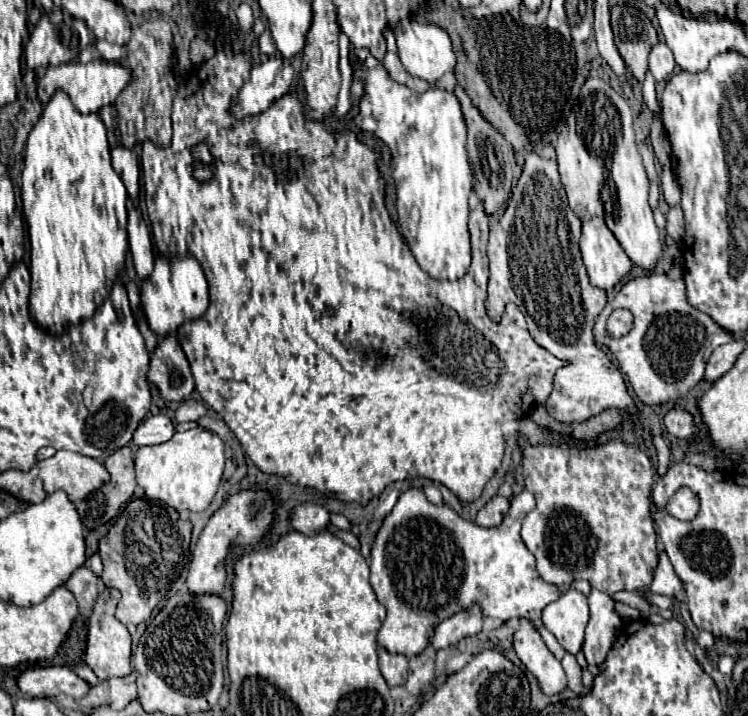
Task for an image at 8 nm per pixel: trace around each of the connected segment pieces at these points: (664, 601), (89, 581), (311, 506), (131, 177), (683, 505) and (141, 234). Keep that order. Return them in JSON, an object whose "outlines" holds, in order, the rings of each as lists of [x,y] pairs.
{"outlines":[[[[642,590],[638,591],[639,595],[644,599],[647,599],[649,603],[657,605],[659,609],[671,609],[675,605],[675,597],[667,597],[667,595],[645,595]]],[[[81,567],[77,569],[69,581],[65,583],[65,587],[77,597],[77,603],[83,611],[91,611],[97,597],[99,597],[99,585],[101,579],[91,571],[91,567]]],[[[305,503],[299,505],[293,513],[291,525],[293,529],[305,533],[305,535],[317,535],[321,531],[325,531],[329,527],[329,513],[325,507],[317,505],[317,503]]],[[[119,145],[111,151],[111,157],[113,157],[113,167],[119,173],[119,177],[123,179],[129,197],[137,197],[137,193],[139,193],[139,159],[137,159],[137,155],[133,155],[131,149]]],[[[683,487],[669,499],[665,511],[681,521],[691,521],[699,513],[699,498],[689,488]]],[[[137,207],[129,209],[129,247],[133,255],[133,263],[137,269],[137,275],[145,279],[153,271],[153,247],[149,237],[149,227]]]]}

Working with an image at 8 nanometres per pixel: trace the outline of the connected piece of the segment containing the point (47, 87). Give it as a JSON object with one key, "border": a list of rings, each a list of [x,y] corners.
{"border":[[[89,61],[89,63],[65,63],[65,65],[57,65],[57,67],[47,67],[45,75],[39,79],[37,83],[37,99],[41,105],[45,105],[53,93],[57,89],[65,91],[71,99],[71,103],[75,105],[75,109],[83,115],[87,113],[97,113],[101,107],[105,105],[113,105],[113,101],[117,99],[119,91],[131,81],[131,73],[129,69],[117,65],[117,63],[109,63],[109,61]]]}

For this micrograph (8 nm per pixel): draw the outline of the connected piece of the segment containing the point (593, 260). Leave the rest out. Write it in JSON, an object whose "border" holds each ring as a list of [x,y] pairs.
{"border":[[[599,217],[583,223],[579,245],[589,279],[599,289],[611,291],[633,267],[615,235]]]}

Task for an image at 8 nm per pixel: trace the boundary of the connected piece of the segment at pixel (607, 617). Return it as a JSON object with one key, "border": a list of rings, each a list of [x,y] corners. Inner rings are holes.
{"border":[[[597,589],[587,595],[591,607],[591,619],[585,629],[583,651],[589,665],[601,665],[613,645],[615,633],[621,627],[621,619],[615,613],[615,601]]]}

